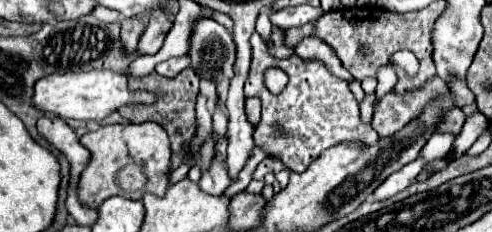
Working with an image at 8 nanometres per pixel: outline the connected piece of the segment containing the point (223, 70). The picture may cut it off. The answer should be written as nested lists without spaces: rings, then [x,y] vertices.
[[[197,17],[193,21],[189,51],[191,69],[199,79],[223,81],[233,77],[235,65],[235,41],[233,33],[211,17]]]

